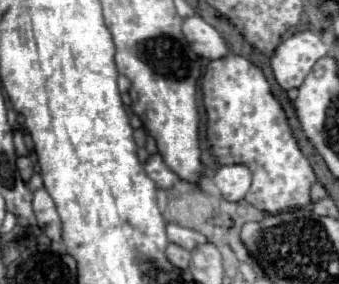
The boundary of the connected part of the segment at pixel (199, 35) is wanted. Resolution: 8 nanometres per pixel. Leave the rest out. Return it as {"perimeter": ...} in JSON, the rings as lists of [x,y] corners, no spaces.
{"perimeter":[[[201,16],[185,18],[181,28],[183,28],[183,34],[185,34],[191,50],[197,56],[213,60],[213,58],[221,58],[229,52],[223,38],[219,36],[219,32],[211,24],[207,24]]]}

